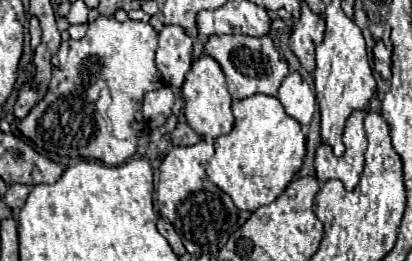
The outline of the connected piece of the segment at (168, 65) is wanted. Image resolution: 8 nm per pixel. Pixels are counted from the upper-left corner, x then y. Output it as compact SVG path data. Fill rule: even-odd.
M164 26L158 34L158 50L156 50L156 66L176 96L176 103L172 109L175 116L179 116L184 102L182 99L182 84L184 76L192 66L192 38L180 26Z

